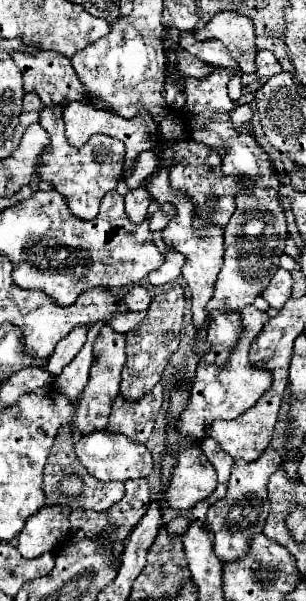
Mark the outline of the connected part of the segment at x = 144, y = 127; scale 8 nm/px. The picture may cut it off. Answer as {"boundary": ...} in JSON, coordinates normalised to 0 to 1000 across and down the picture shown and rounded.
{"boundary":[[[225,171],[206,181],[206,201],[212,201],[212,228],[219,238],[239,245],[271,245],[297,225],[310,221],[337,221],[356,228],[389,231],[408,241],[408,275],[402,275],[402,291],[422,291],[441,278],[441,268],[454,261],[454,255],[500,248],[516,238],[516,216],[500,201],[500,195],[480,185],[467,185],[441,195],[441,198],[402,198],[363,185],[324,185],[284,171]]]}

